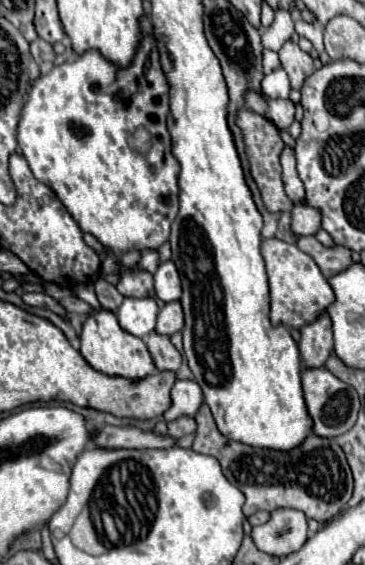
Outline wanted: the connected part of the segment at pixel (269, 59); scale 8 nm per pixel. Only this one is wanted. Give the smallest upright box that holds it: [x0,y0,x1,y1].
[264,50,280,74]

